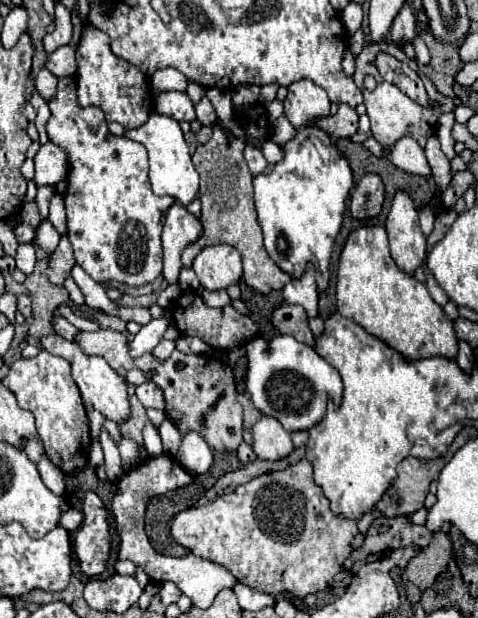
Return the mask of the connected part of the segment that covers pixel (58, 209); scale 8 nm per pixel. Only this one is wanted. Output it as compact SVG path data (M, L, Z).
M55 193L55 197L51 199L51 205L49 205L49 221L51 221L53 227L59 231L59 235L65 235L65 233L67 233L63 193Z

